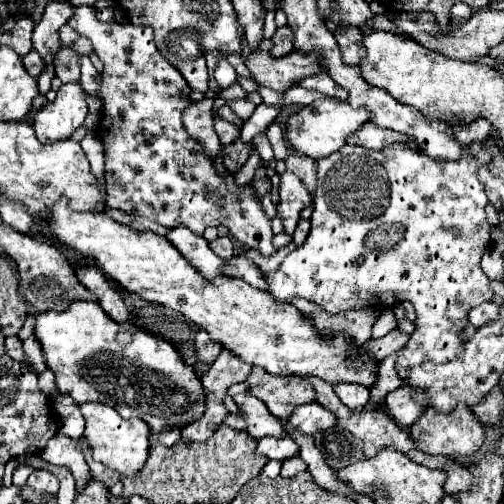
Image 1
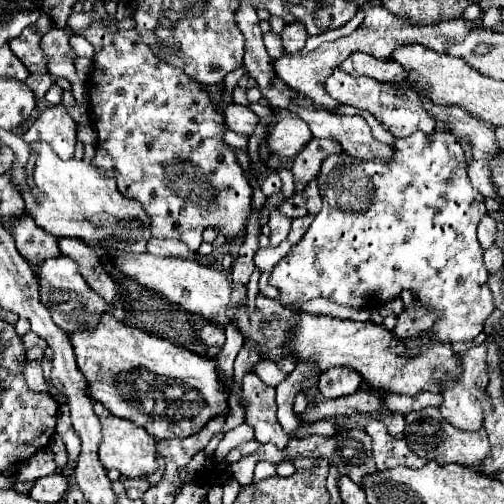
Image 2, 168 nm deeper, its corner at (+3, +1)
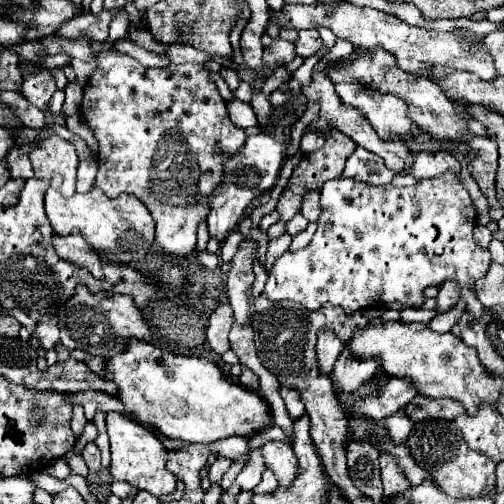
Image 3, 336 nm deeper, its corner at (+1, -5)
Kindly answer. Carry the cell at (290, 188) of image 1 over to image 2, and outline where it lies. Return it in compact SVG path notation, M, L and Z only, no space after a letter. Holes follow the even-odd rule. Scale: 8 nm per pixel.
M271 209L271 215L269 215L269 229L271 229L269 245L271 245L271 247L277 247L281 241L287 239L289 225L291 225L291 219L289 219L289 217L281 215L279 209Z

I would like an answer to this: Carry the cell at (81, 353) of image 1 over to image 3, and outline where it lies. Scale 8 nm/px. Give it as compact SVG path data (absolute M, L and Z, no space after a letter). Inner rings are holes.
M131 339L129 347L121 355L109 359L105 377L119 387L117 397L123 401L127 413L131 413L143 425L149 423L151 429L161 431L169 439L181 439L187 443L213 443L233 435L249 437L273 425L269 403L259 393L245 391L239 383L225 379L217 365L209 363L207 359L181 357L171 353L163 355L161 349L157 349L155 345L141 343L137 339Z

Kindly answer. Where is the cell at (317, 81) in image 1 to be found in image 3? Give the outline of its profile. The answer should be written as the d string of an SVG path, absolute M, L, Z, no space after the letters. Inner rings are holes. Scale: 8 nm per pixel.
M337 83L335 91L341 103L357 107L369 119L381 139L397 135L405 141L405 137L417 129L417 125L407 117L405 101L395 95L381 95L379 91L371 91L359 83Z

